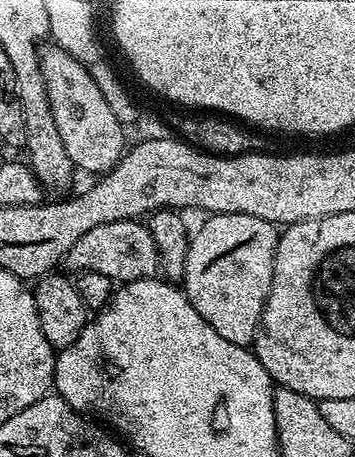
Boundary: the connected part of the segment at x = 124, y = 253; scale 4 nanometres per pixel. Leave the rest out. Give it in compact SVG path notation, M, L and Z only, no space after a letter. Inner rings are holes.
M142 220L114 221L101 223L101 227L93 227L93 231L85 231L73 247L69 247L65 265L79 273L97 272L108 276L112 283L126 283L155 277L160 272L157 245L148 226Z

